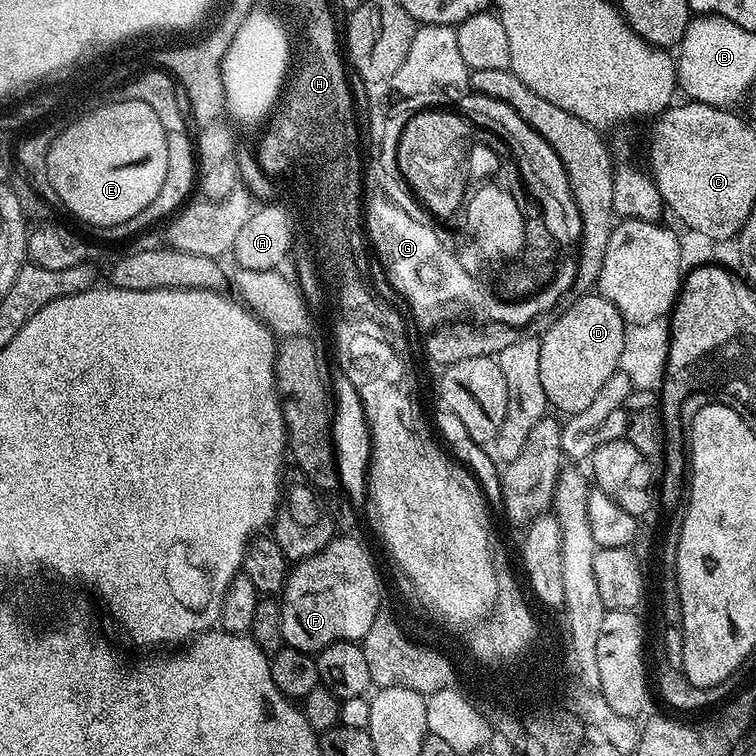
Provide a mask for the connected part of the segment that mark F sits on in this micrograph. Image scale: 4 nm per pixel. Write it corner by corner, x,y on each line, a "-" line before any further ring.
337,535
322,551
289,571
278,600
287,647
315,654
339,640
363,641
382,604
376,564
356,539
355,535

